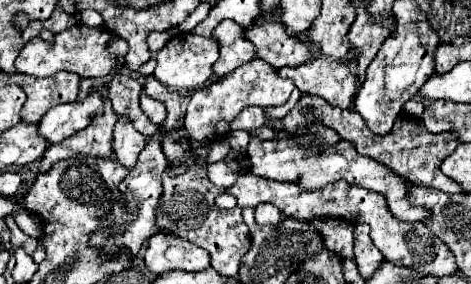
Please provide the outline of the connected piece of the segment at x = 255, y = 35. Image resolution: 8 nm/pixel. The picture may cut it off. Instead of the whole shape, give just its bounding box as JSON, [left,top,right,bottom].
[243,21,309,67]

